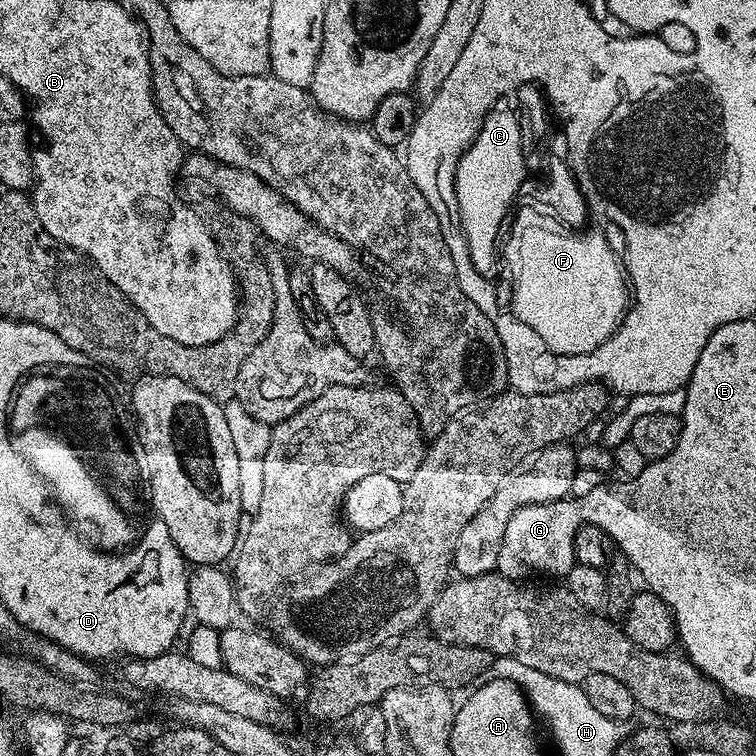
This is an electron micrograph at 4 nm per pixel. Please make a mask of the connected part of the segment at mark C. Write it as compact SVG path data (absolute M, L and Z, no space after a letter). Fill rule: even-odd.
M488 104L472 140L464 144L464 152L456 158L456 168L452 170L452 196L456 196L457 227L464 240L465 251L473 272L480 274L492 262L492 238L498 224L510 220L500 220L502 212L518 206L518 198L524 194L526 170L528 170L528 124L526 106L522 106L514 116L500 114L500 104Z

